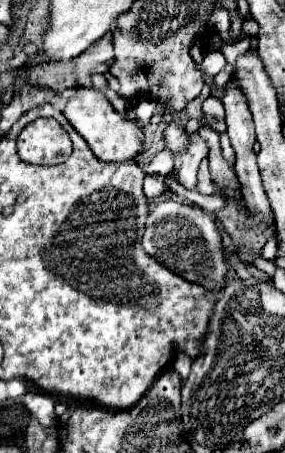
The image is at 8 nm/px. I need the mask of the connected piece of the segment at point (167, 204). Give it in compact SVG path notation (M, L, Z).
M162 200L156 202L146 218L146 236L142 238L142 248L158 264L166 266L170 272L186 278L188 282L200 284L212 292L218 292L224 286L224 276L228 264L220 250L222 238L216 220L208 216L202 208L182 204L180 200Z

